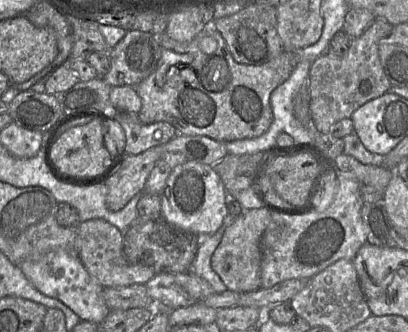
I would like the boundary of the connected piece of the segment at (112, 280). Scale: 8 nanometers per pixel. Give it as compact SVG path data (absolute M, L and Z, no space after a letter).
M101 218L80 222L76 227L75 250L87 271L103 287L126 287L146 284L155 271L144 265L132 263L123 249L123 233L114 225Z

